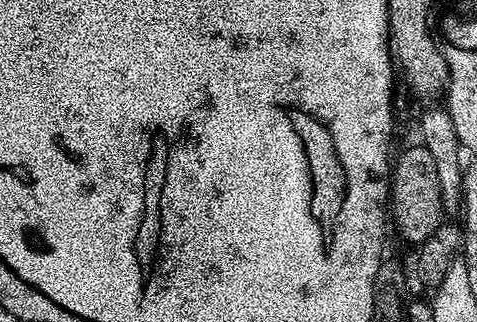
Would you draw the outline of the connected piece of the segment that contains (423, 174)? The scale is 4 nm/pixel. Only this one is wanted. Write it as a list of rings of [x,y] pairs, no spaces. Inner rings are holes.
[[[416,143],[396,154],[391,165],[391,221],[397,224],[401,237],[405,241],[420,243],[429,237],[438,236],[441,216],[446,216],[447,210],[441,202],[438,172],[435,171],[434,157],[422,143]]]

